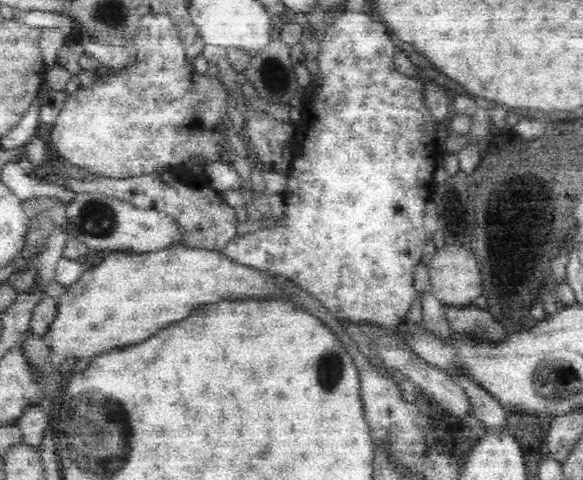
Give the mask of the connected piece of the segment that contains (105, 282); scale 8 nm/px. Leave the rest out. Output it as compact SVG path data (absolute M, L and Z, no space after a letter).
M175 244L170 248L151 253L110 253L101 263L86 269L84 274L72 283L71 289L57 297L58 318L52 323L46 340L56 346L58 355L64 357L89 357L108 352L114 346L138 344L160 330L168 328L172 322L192 316L192 312L206 305L216 305L224 300L258 301L260 304L287 304L310 315L316 314L316 299L308 287L297 286L290 278L256 266L246 266L236 262L223 249L188 247Z

